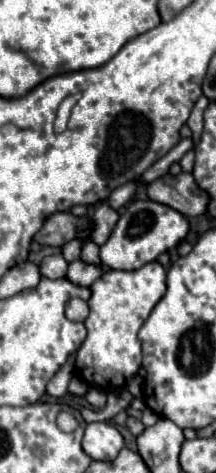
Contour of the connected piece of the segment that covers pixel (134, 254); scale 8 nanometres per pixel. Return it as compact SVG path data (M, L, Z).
M133 200L119 218L113 234L101 246L101 264L111 270L135 270L157 260L159 254L175 248L189 232L189 220L173 208L153 200Z

